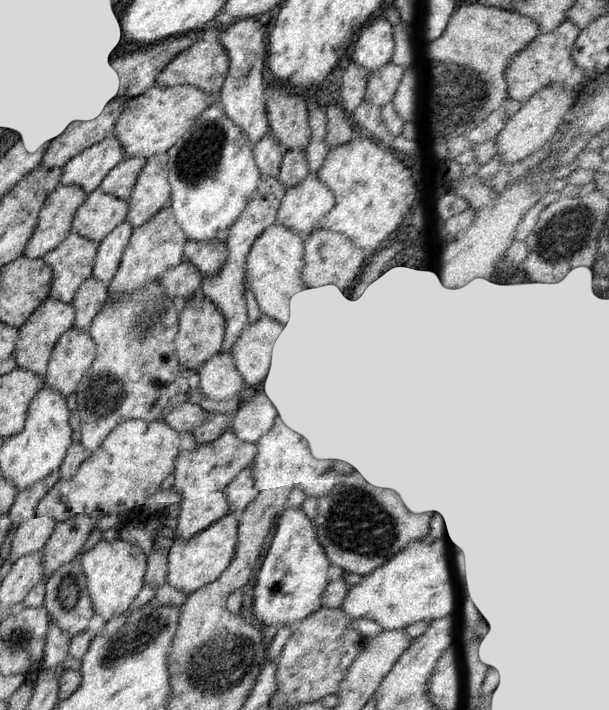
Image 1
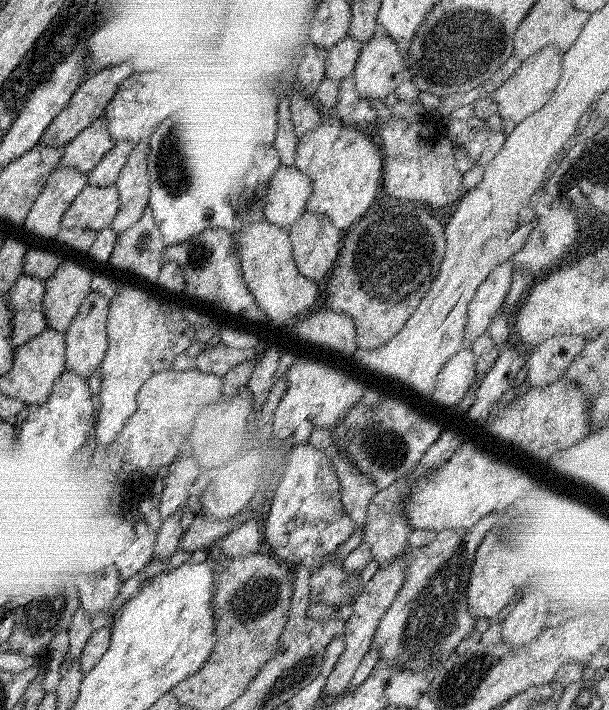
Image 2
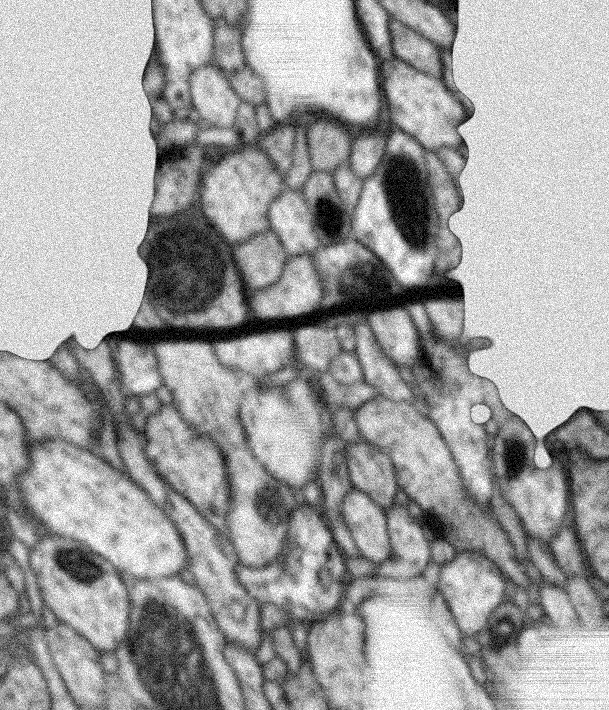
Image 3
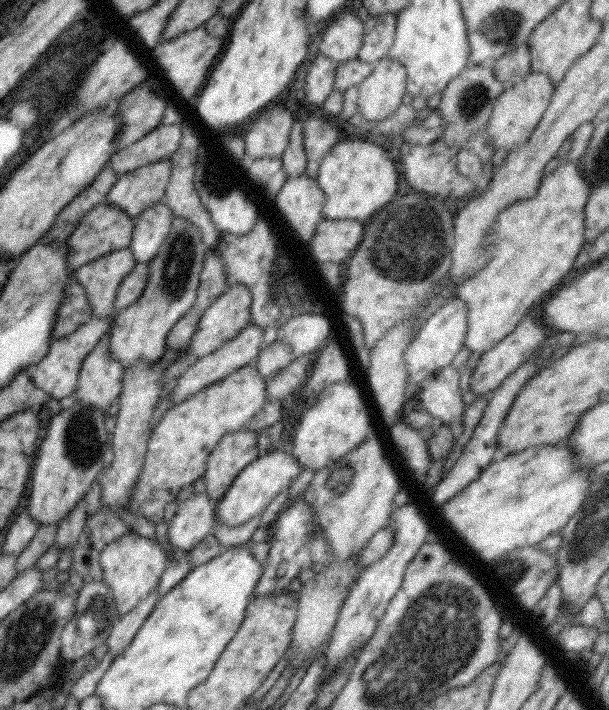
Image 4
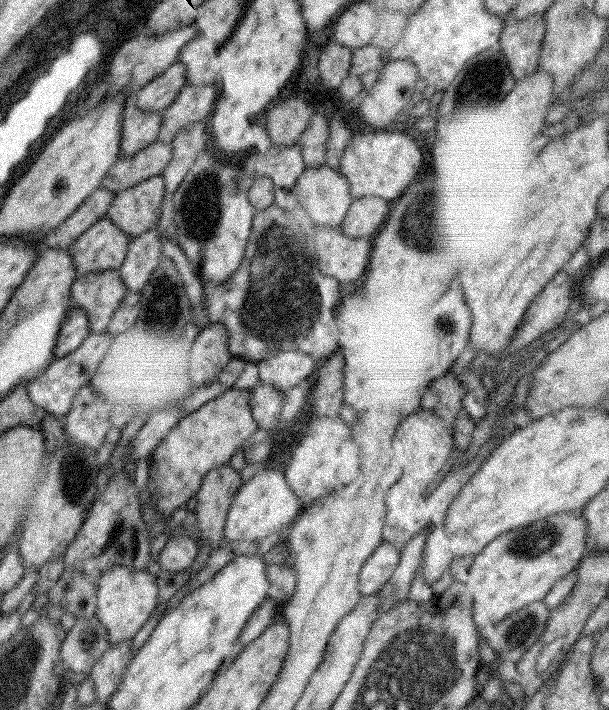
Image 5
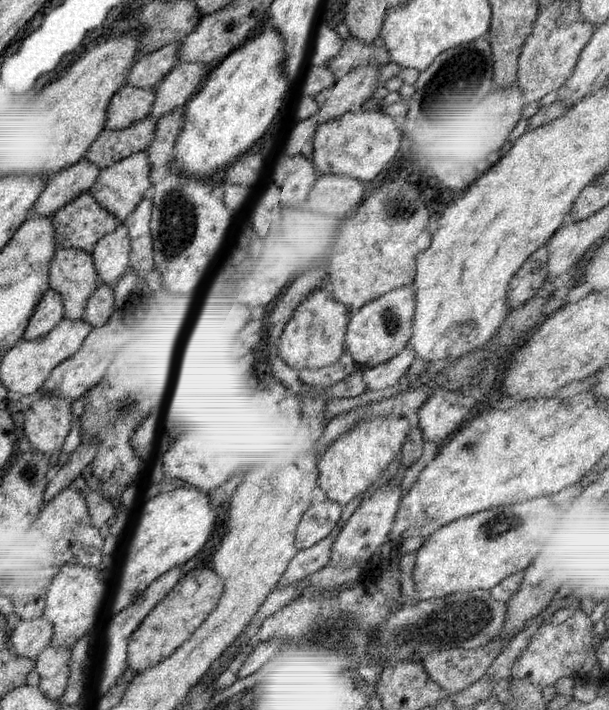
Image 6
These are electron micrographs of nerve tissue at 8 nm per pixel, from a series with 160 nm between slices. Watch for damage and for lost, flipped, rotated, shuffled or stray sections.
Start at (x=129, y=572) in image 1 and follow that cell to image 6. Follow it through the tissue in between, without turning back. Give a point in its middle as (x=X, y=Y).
(x=76, y=596)

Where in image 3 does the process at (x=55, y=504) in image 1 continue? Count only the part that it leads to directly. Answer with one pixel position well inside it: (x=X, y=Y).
(x=423, y=467)

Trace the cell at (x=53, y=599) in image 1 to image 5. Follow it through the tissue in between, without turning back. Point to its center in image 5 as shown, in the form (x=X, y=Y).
(x=86, y=643)

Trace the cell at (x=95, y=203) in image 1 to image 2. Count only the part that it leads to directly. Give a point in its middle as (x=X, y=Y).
(x=96, y=208)

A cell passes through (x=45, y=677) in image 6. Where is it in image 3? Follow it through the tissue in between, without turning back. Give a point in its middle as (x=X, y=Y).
(x=440, y=616)

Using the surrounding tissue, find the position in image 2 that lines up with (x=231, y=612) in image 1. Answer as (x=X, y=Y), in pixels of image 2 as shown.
(x=251, y=545)

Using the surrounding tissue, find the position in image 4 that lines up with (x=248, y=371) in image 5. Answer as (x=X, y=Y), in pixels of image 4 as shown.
(x=263, y=344)

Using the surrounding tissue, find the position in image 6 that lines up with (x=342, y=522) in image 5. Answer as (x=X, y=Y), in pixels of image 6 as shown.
(x=279, y=472)

